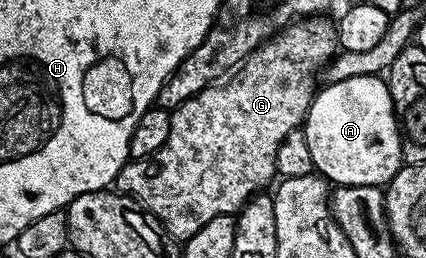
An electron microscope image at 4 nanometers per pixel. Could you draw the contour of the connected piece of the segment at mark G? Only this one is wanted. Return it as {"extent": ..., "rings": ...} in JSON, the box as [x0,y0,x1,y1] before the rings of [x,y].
{"extent":[114,17,340,241],"rings":[[[327,17],[300,19],[276,31],[239,64],[234,74],[201,89],[201,93],[175,108],[171,112],[169,141],[165,141],[155,155],[128,161],[121,173],[117,173],[114,190],[120,195],[131,196],[146,211],[153,213],[172,239],[186,241],[201,229],[201,225],[209,225],[213,217],[235,215],[251,198],[267,186],[270,188],[276,178],[275,162],[281,141],[302,128],[307,110],[315,100],[315,78],[320,78],[321,72],[340,50],[336,24],[323,18]]]}

